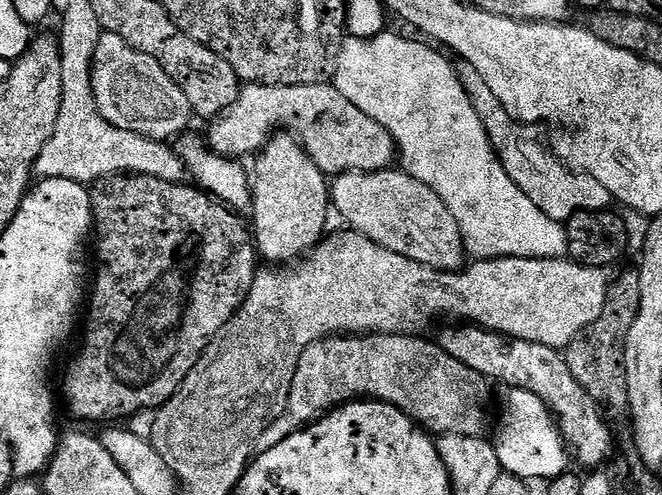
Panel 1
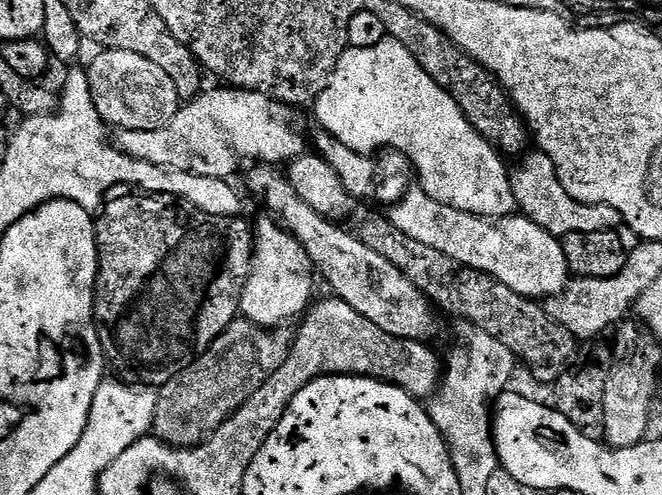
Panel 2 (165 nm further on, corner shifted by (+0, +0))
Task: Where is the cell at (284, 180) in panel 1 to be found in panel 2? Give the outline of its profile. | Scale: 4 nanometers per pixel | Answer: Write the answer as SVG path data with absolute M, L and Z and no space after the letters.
M267 219L254 224L252 269L240 295L240 316L260 328L275 330L291 325L291 320L299 321L309 311L314 269L302 242L275 219Z

